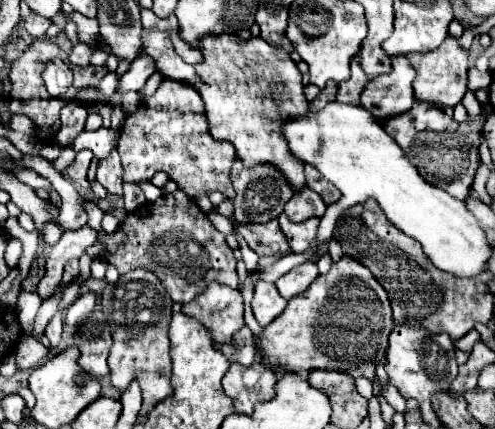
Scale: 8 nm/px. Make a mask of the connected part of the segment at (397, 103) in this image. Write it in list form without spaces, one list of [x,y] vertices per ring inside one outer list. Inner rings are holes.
[[[395,56],[391,60],[391,72],[377,76],[365,86],[361,94],[361,106],[369,110],[379,122],[405,114],[415,102],[411,84],[417,72],[413,66],[409,66],[405,56]]]

